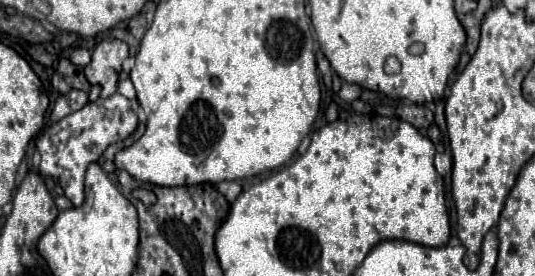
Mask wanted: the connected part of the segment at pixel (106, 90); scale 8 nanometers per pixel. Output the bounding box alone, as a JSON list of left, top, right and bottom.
[86,40,128,98]

